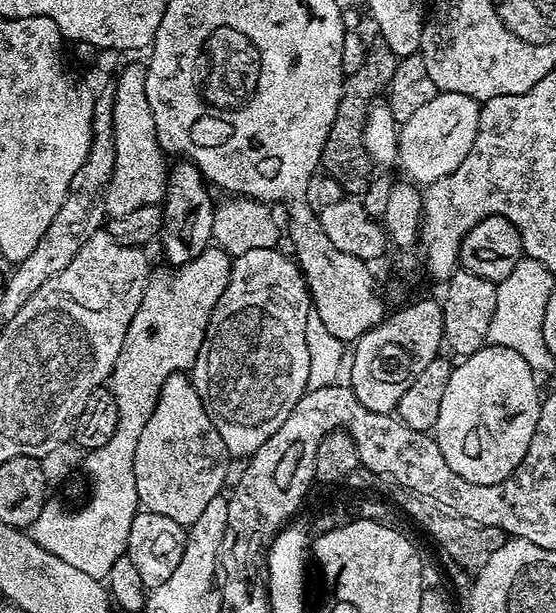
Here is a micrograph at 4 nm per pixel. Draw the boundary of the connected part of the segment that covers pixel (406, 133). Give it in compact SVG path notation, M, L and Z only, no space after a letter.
M438 92L431 102L420 110L415 110L399 128L400 157L399 167L406 172L410 181L421 186L434 184L439 178L451 174L471 150L475 134L479 130L481 104L467 94Z

